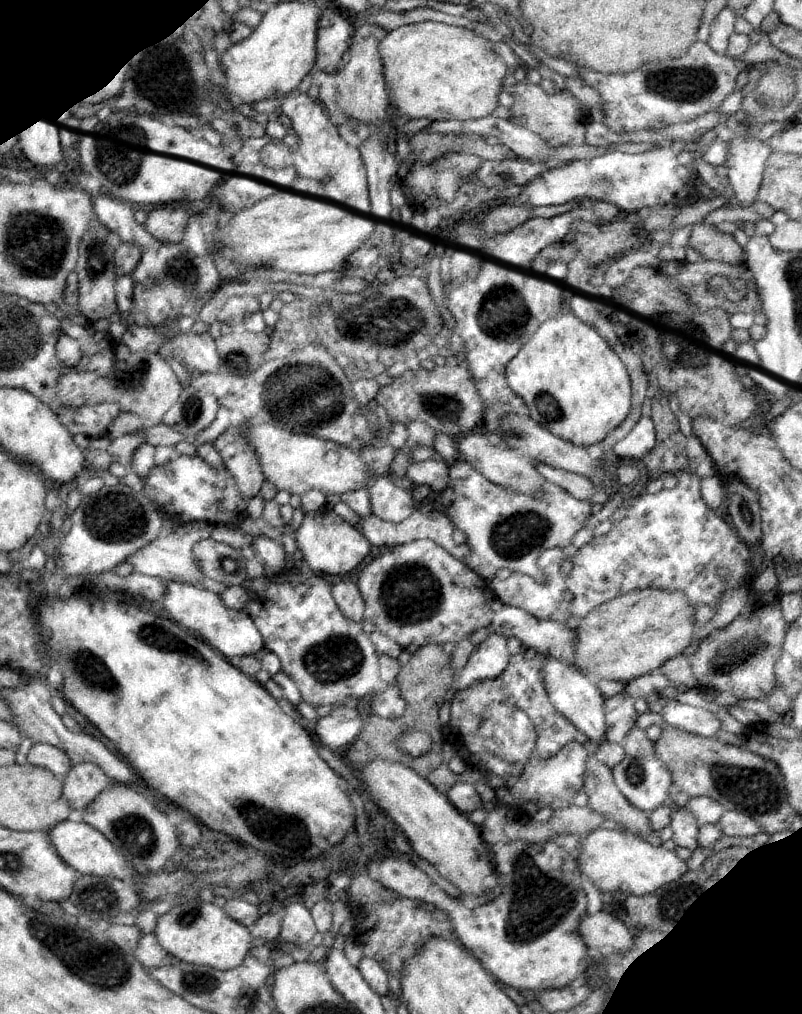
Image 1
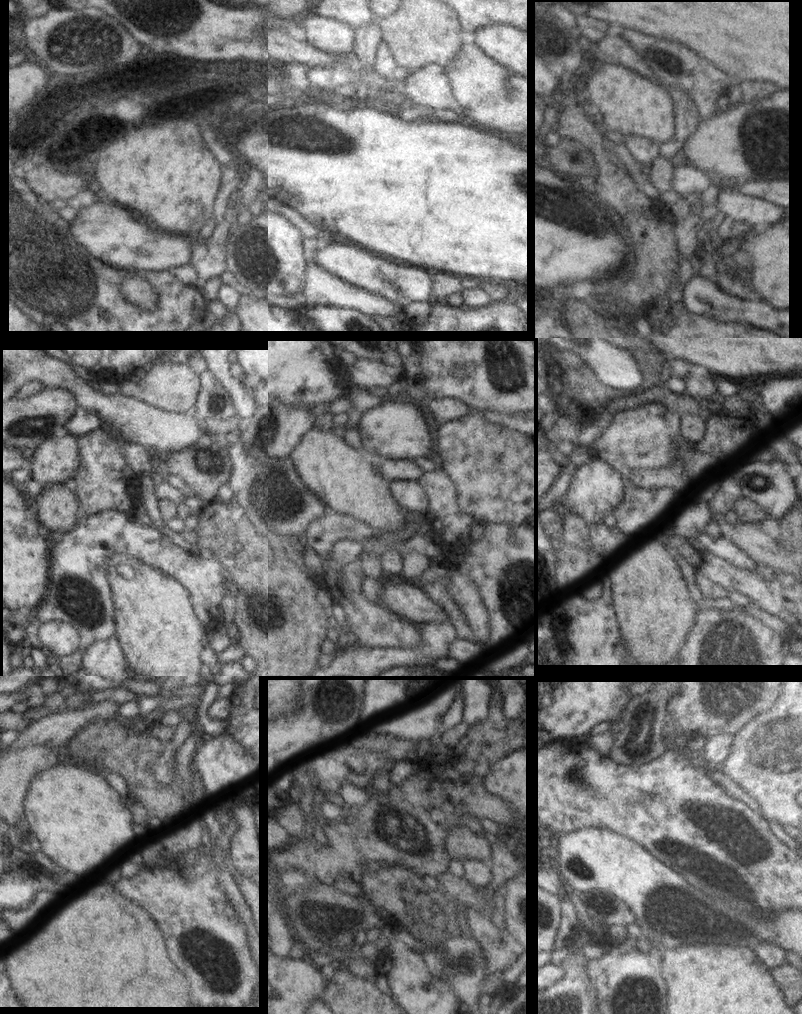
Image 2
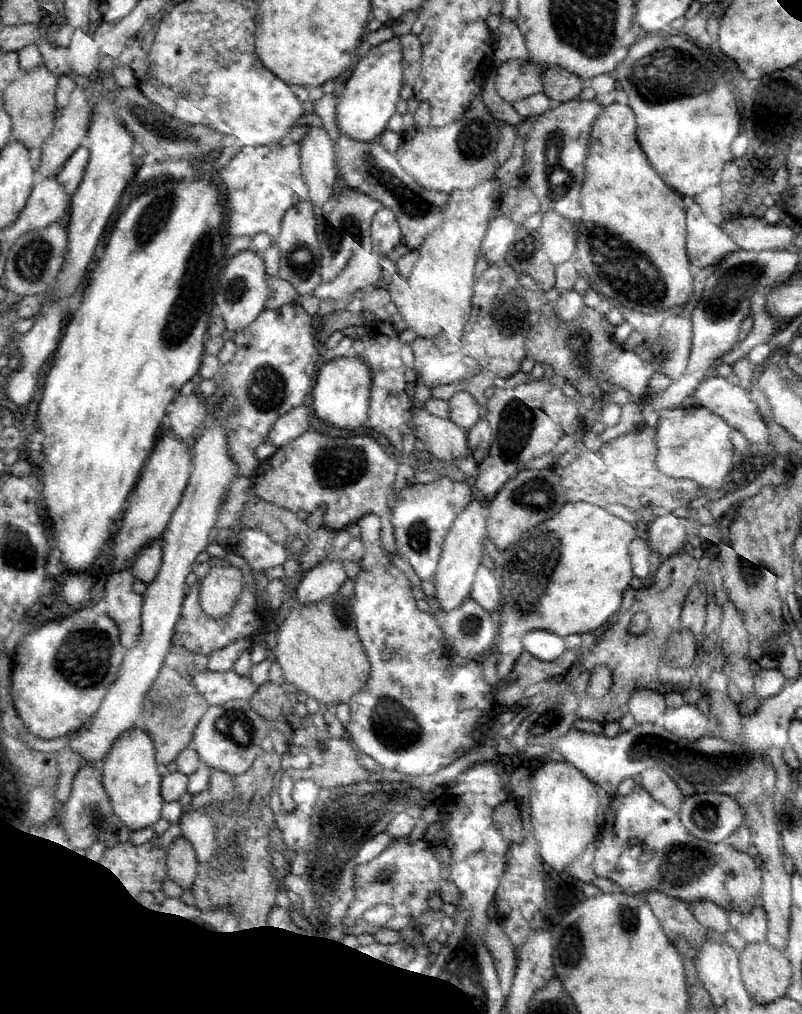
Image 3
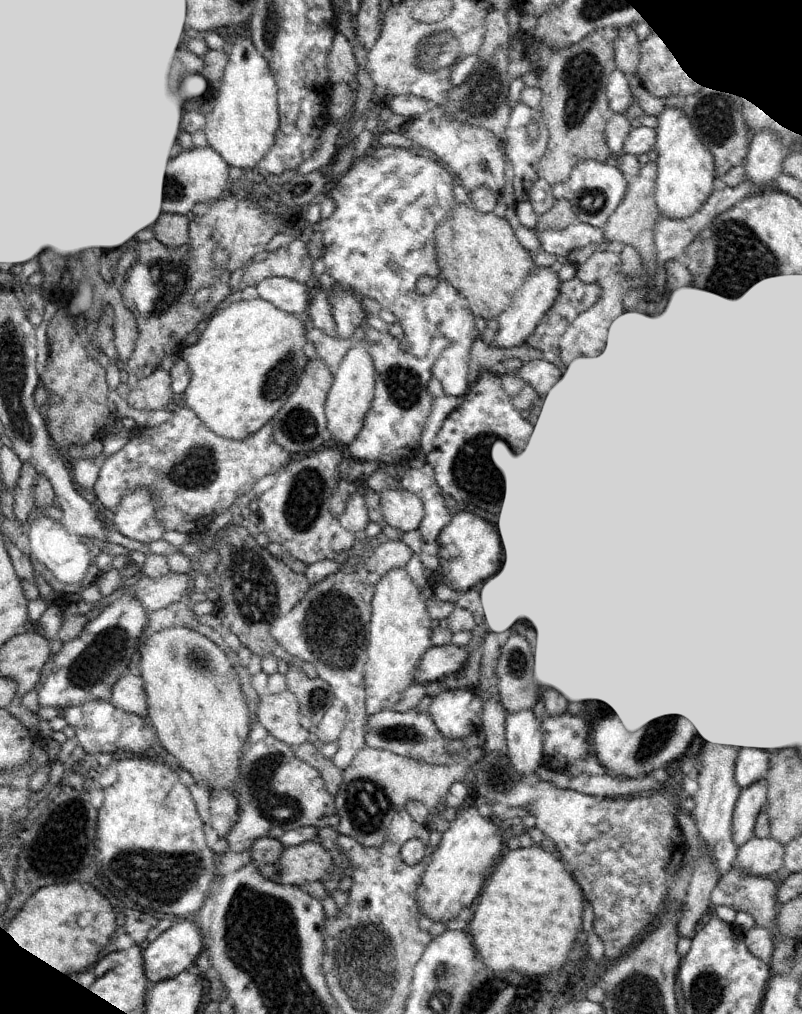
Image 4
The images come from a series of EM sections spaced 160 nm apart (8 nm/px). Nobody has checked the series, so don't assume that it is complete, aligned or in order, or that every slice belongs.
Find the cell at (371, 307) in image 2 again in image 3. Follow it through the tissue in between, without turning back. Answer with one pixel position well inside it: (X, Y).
(316, 150)

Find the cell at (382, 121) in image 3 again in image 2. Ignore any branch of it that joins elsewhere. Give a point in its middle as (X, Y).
(109, 232)

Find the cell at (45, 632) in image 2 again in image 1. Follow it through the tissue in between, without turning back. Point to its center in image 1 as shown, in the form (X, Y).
(321, 152)

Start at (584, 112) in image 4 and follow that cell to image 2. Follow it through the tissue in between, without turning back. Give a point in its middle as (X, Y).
(790, 547)

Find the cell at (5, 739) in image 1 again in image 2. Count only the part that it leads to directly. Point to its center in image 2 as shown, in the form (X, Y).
(324, 33)

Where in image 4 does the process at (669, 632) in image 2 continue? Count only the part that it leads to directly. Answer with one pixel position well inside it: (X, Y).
(479, 254)

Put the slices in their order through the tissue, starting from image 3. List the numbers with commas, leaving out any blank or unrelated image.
3, 4, 1, 2

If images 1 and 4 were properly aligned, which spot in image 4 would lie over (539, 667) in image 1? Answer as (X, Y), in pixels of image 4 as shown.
(519, 328)

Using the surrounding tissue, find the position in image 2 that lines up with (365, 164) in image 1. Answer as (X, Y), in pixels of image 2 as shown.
(110, 692)

